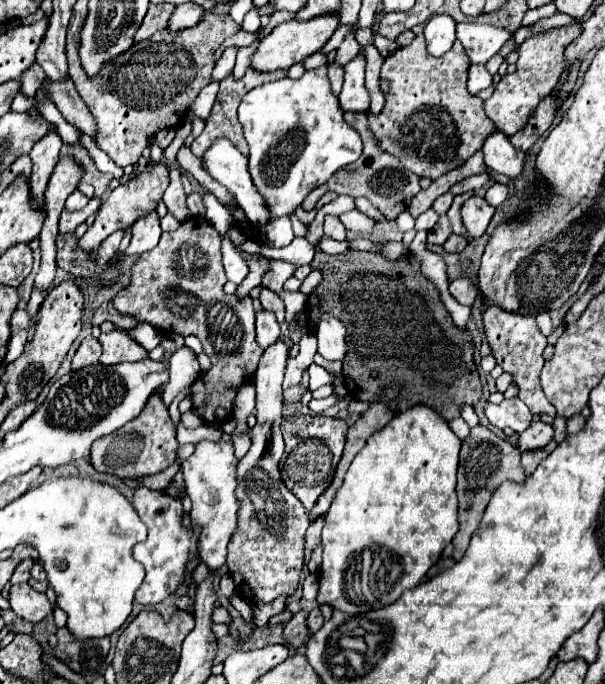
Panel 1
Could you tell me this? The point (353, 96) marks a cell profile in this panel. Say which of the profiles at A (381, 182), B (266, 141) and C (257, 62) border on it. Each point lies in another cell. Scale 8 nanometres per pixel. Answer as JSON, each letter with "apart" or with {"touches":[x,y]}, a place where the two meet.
{"A":{"touches":[355,111]},"B":{"touches":[339,104]},"C":"apart"}

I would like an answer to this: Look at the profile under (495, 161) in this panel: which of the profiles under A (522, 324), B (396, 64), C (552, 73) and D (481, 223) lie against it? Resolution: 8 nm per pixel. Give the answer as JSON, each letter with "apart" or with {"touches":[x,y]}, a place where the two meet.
{"A":"apart","B":{"touches":[485,138]},"C":{"touches":[503,133]},"D":"apart"}

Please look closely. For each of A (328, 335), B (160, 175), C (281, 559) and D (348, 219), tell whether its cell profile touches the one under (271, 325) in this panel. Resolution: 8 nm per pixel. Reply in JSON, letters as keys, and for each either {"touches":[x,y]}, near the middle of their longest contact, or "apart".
{"A":"apart","B":"apart","C":{"touches":[271,345]},"D":"apart"}

